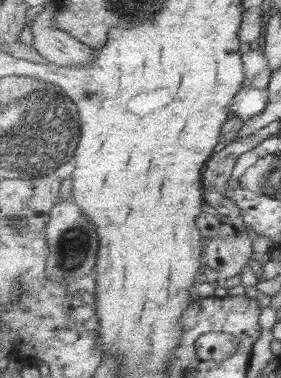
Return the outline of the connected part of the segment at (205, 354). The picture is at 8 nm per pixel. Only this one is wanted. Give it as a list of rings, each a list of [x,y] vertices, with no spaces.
[[[212,331],[202,335],[196,344],[203,361],[222,362],[237,353],[240,337],[224,331]]]

